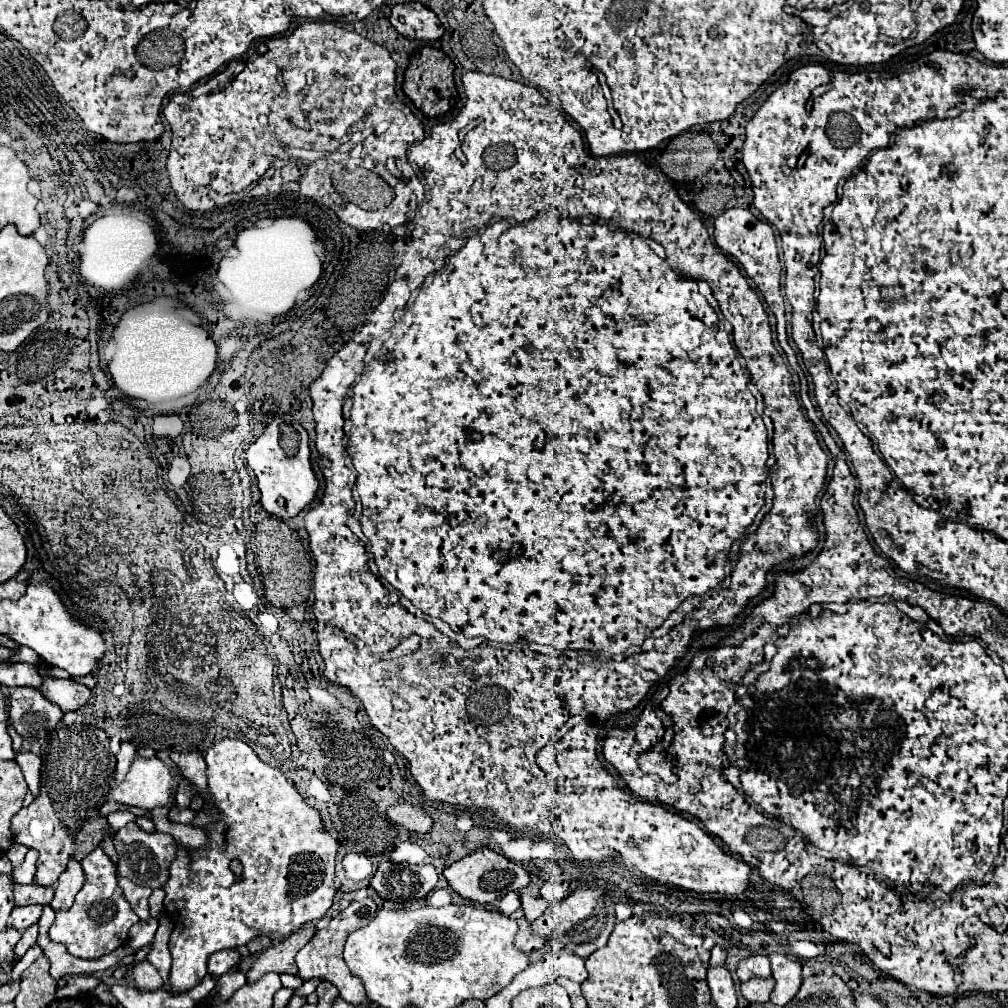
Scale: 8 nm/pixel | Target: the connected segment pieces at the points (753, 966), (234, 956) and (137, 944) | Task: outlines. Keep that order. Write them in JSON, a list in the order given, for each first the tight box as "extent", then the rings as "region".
[{"extent":[737,955,771,983],"region":[[[753,955],[745,961],[739,963],[737,967],[737,979],[741,983],[749,981],[751,977],[763,977],[763,979],[769,979],[771,977],[771,965],[769,965],[769,957],[767,955]]]},{"extent":[209,949,239,975],"region":[[[225,949],[225,951],[217,951],[209,957],[209,973],[213,975],[223,975],[227,973],[231,967],[235,967],[239,961],[239,953],[235,949]]]},{"extent":[127,917,157,949],"region":[[[151,917],[147,921],[139,921],[137,925],[133,925],[129,929],[129,941],[127,941],[127,945],[133,947],[133,949],[141,949],[143,945],[147,945],[147,943],[153,941],[155,931],[157,931],[157,919],[155,917]]]}]

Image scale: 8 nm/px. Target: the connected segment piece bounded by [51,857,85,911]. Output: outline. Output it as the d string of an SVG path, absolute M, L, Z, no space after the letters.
M69 859L67 863L67 869L63 871L63 875L57 879L57 885L55 885L55 897L51 901L51 907L55 911L59 909L69 909L73 905L73 899L75 895L79 893L79 889L83 887L83 881L85 881L85 875L83 875L83 867L77 859Z

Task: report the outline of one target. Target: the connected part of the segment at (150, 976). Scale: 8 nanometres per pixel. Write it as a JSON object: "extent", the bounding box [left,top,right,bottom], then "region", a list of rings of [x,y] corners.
{"extent":[133,961,163,991],"region":[[[141,961],[139,965],[135,965],[133,977],[135,977],[135,985],[137,985],[139,989],[143,989],[143,991],[163,987],[163,979],[159,977],[157,969],[155,969],[149,961]]]}

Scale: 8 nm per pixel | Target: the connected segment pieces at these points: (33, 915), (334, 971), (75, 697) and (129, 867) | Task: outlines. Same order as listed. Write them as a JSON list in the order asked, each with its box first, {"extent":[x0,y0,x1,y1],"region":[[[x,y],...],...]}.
[{"extent":[9,905,41,933],"region":[[[29,905],[29,907],[13,907],[11,917],[9,917],[9,925],[13,929],[17,929],[19,933],[23,933],[29,925],[37,923],[41,917],[41,907],[37,905]]]},{"extent":[295,899,377,1005],"region":[[[373,899],[353,901],[345,911],[341,911],[339,915],[335,915],[335,917],[331,919],[331,923],[329,923],[325,929],[315,931],[313,939],[311,939],[311,941],[297,953],[297,957],[295,957],[295,959],[297,959],[297,967],[299,967],[297,977],[301,977],[303,981],[309,981],[309,979],[323,979],[323,981],[329,981],[329,983],[333,983],[333,985],[339,989],[341,997],[348,1003],[353,1003],[353,1005],[365,1003],[365,1005],[367,1005],[370,1000],[367,995],[365,995],[363,983],[361,983],[361,979],[353,977],[353,973],[349,973],[349,969],[345,967],[345,961],[343,961],[343,955],[341,955],[341,953],[343,953],[343,945],[345,945],[347,935],[349,935],[351,931],[355,931],[355,929],[365,927],[365,925],[375,917],[375,909],[377,909],[377,905],[375,905]]]},{"extent":[39,675,91,711],"region":[[[51,675],[43,677],[39,691],[51,703],[61,707],[61,711],[75,711],[83,703],[87,703],[87,699],[91,697],[91,691],[85,685],[81,685],[73,679],[57,679],[57,677],[51,677]]]},{"extent":[113,823,177,889],"region":[[[127,823],[123,829],[119,829],[113,837],[115,851],[117,851],[117,869],[121,877],[131,879],[133,883],[149,889],[163,887],[163,883],[169,879],[169,865],[177,857],[177,843],[167,833],[147,833],[139,829],[135,823]]]}]

